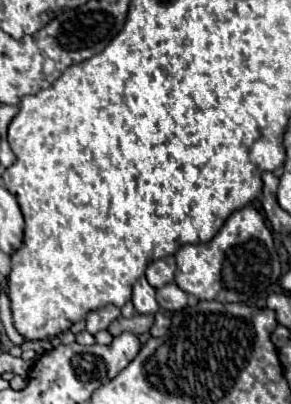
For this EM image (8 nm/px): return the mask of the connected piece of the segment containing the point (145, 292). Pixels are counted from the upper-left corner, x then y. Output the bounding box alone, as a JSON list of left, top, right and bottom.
[133,277,159,315]

